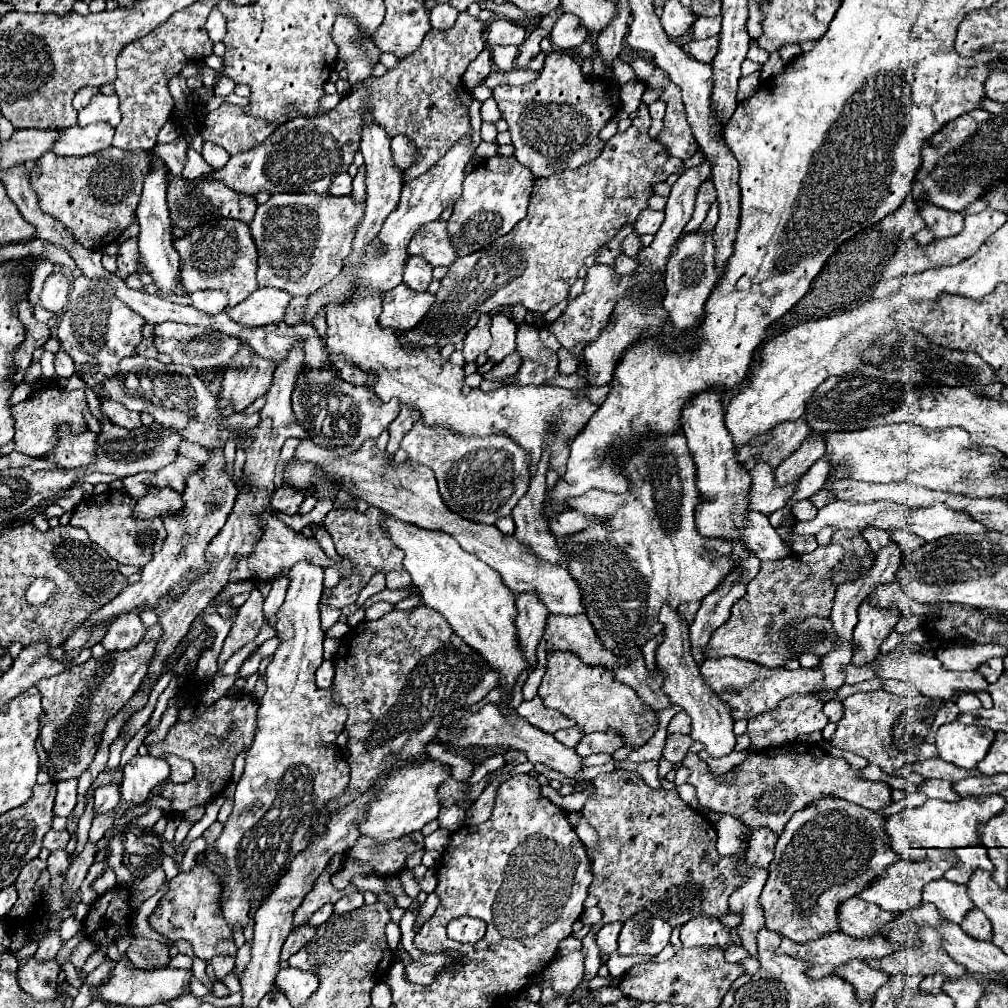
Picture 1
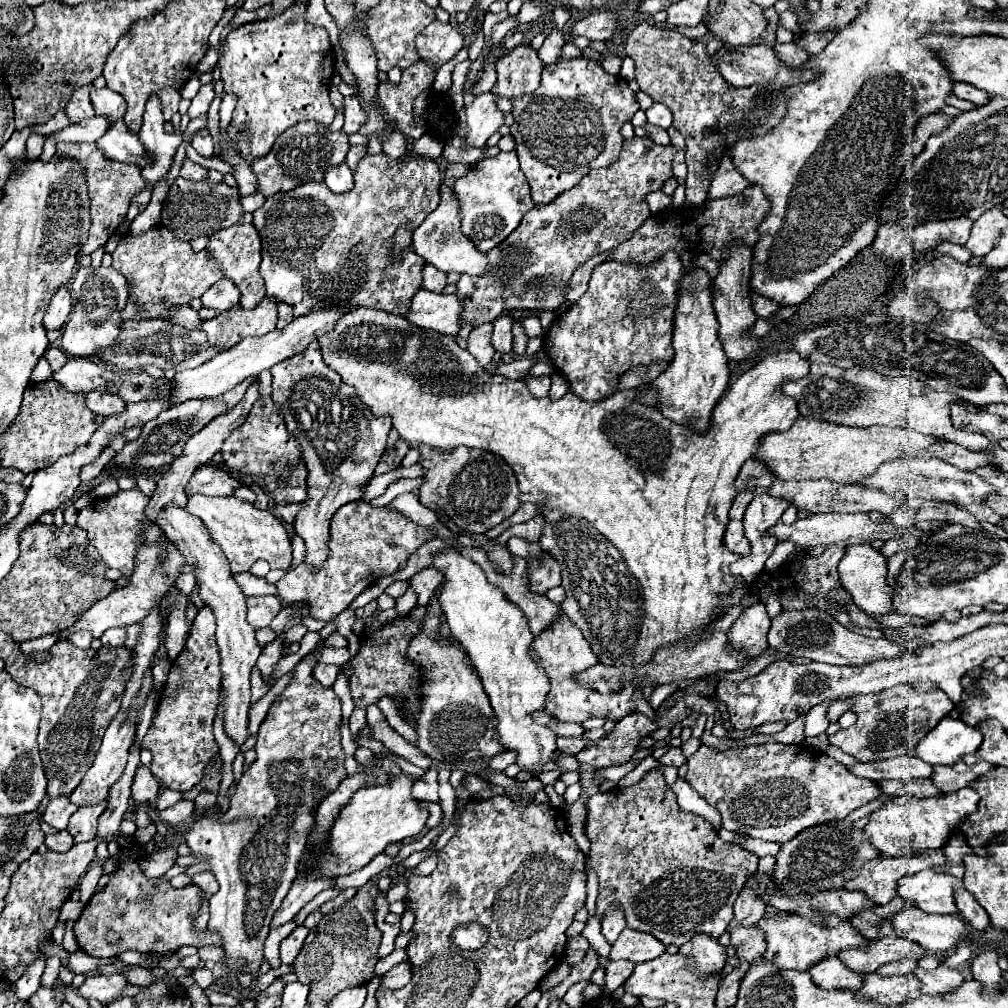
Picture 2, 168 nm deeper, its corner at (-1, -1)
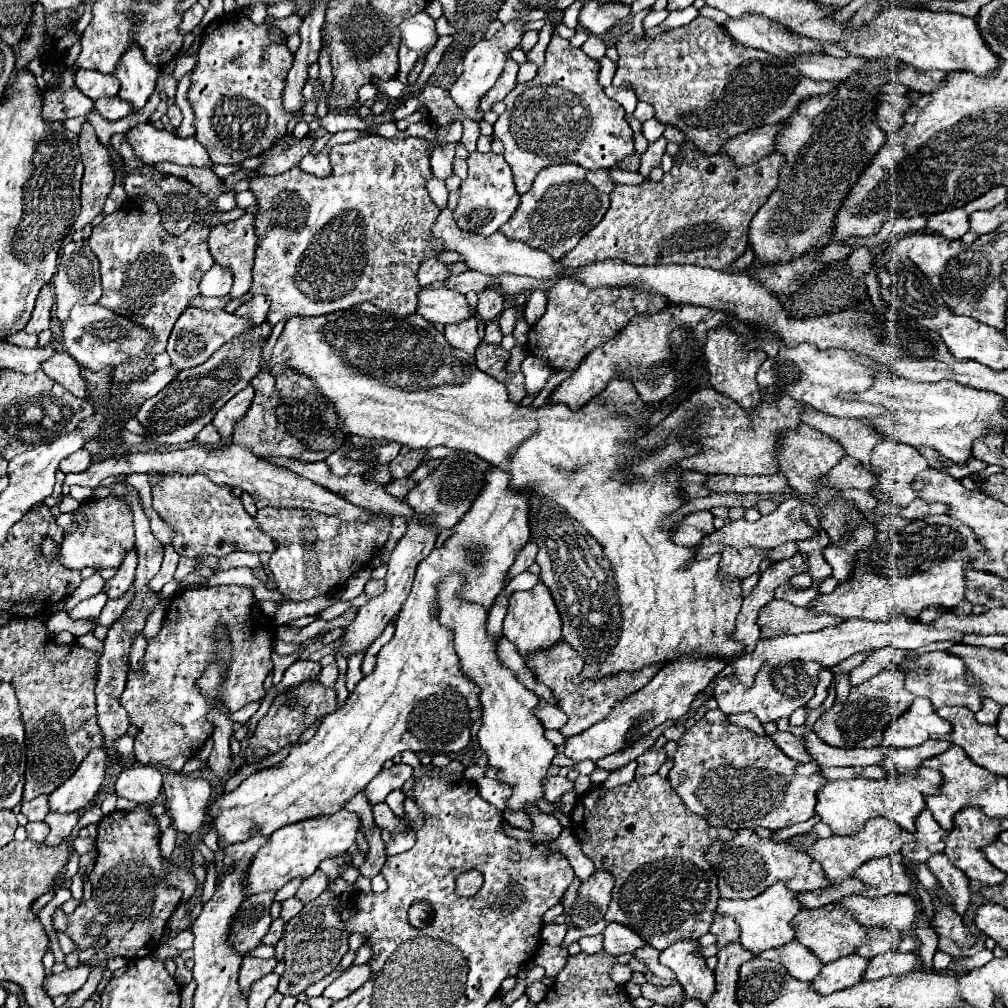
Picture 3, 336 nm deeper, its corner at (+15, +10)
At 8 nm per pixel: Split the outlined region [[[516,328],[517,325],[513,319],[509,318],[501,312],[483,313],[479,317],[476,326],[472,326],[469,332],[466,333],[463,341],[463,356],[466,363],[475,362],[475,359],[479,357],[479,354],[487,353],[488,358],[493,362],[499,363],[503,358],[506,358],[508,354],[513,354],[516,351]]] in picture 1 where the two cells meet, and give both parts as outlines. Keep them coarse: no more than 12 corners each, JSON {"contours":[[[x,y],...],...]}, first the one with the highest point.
{"contours":[[[494,312],[488,358],[499,363],[516,351],[513,319]],[[483,313],[463,341],[466,363],[475,362],[492,343],[492,315]]]}

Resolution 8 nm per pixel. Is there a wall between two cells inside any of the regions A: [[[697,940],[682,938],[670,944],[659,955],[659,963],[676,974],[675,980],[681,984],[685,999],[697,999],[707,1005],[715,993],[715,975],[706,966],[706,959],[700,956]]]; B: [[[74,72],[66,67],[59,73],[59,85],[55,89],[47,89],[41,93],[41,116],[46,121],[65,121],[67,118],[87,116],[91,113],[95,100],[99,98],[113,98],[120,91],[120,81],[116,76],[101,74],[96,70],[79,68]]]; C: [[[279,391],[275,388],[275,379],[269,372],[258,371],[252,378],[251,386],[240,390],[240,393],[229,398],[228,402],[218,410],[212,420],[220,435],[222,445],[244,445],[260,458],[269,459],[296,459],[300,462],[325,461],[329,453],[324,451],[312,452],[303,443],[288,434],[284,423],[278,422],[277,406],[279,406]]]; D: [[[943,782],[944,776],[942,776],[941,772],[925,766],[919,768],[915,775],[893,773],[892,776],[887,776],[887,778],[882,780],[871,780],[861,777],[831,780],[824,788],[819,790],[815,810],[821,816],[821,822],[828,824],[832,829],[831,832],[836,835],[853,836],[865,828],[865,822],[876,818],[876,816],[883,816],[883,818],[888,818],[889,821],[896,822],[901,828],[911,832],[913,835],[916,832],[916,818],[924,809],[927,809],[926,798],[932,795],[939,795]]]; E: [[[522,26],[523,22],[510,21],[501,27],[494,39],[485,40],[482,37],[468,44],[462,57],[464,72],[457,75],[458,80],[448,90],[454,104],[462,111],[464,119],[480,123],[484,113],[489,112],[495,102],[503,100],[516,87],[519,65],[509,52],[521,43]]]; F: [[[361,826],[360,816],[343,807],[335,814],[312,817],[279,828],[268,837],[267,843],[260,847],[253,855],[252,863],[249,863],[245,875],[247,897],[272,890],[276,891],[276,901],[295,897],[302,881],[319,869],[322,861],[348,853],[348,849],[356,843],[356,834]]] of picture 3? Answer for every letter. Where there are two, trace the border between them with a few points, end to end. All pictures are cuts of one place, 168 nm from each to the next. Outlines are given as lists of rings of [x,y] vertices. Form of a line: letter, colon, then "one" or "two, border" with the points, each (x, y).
A: one
B: two, border (75, 76), (75, 85), (93, 101)
C: two, border (251, 384), (254, 395), (248, 408), (233, 429), (233, 442)
D: one
E: two, border (508, 52), (504, 57), (503, 69), (479, 100), (480, 111), (483, 114)
F: two, border (304, 878), (302, 876), (294, 877), (276, 891)

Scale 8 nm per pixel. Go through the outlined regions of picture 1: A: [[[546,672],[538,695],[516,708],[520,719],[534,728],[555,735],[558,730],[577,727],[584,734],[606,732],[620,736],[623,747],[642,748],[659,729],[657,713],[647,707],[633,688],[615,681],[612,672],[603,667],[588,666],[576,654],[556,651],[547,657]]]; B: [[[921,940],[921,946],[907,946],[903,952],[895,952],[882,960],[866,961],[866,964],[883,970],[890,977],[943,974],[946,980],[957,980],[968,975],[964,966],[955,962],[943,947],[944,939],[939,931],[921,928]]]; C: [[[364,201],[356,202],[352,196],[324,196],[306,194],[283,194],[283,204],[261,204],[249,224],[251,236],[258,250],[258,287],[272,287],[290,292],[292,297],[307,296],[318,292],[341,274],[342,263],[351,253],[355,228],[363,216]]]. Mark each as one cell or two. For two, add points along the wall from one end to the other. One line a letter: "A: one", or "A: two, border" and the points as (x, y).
A: two, border (538, 694), (540, 700), (547, 707), (557, 709), (570, 717), (576, 726)
B: one
C: one

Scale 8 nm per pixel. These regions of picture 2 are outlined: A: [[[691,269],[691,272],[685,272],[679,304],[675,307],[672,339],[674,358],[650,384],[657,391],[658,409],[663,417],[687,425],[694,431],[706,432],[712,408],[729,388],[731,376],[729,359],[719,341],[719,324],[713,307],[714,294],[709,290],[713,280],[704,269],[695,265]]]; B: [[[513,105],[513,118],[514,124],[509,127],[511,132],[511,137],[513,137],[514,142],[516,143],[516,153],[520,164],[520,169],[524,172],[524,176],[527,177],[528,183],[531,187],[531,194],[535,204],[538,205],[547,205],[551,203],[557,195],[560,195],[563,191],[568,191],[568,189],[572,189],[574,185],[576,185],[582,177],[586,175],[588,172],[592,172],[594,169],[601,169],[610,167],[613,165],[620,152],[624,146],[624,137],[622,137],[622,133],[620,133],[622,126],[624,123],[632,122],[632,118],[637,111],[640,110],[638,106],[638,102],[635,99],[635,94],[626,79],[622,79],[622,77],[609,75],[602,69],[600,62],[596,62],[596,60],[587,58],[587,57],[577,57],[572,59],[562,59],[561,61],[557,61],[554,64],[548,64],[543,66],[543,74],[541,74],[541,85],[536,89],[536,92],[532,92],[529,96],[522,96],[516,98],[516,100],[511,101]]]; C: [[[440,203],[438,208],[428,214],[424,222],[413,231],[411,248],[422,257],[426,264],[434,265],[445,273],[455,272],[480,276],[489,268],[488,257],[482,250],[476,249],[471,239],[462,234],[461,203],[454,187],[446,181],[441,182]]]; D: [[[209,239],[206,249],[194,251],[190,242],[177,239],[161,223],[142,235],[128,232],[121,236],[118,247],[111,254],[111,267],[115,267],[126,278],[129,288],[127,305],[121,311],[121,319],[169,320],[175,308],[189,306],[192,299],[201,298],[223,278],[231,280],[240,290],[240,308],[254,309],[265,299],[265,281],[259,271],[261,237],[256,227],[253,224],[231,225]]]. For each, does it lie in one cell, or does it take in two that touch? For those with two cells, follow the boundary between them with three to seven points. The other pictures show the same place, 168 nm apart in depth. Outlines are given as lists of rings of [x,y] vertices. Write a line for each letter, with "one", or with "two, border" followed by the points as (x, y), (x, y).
A: one
B: one
C: one
D: two, border (207, 248), (206, 250), (220, 265), (225, 277)

